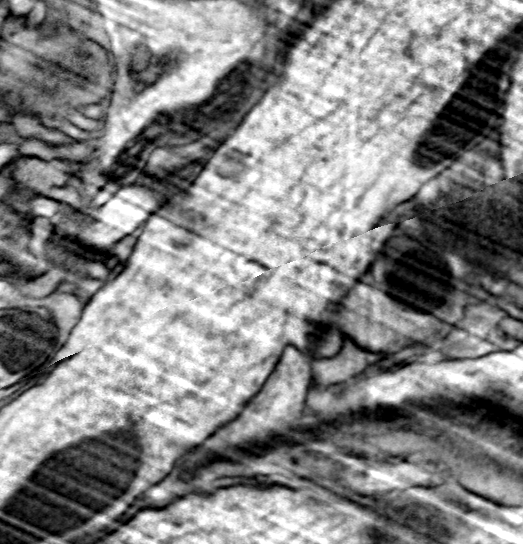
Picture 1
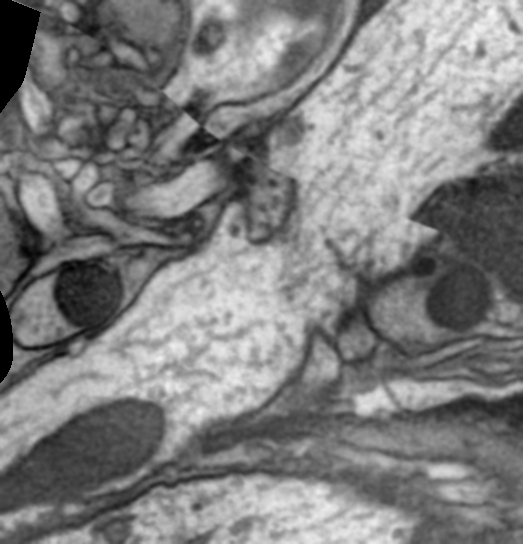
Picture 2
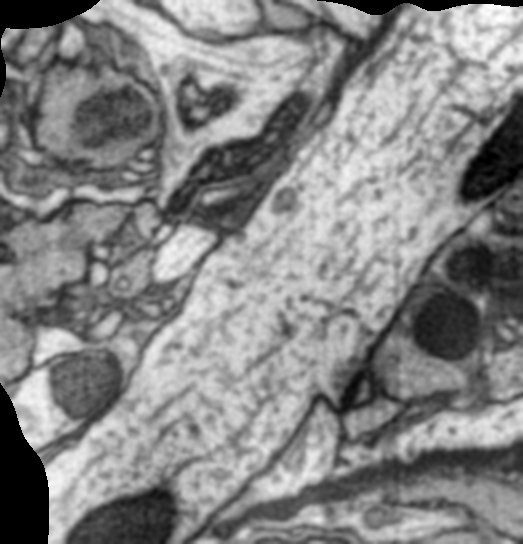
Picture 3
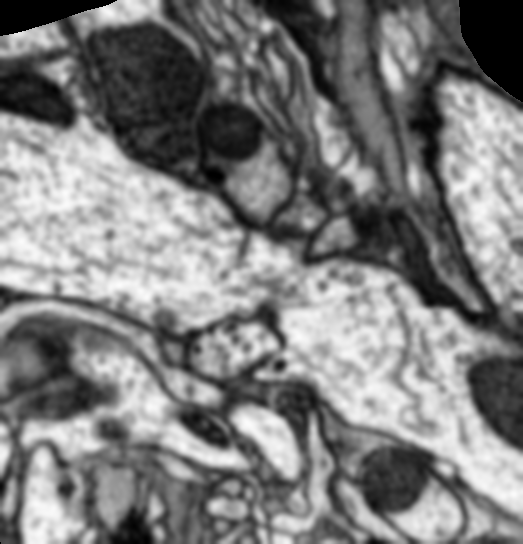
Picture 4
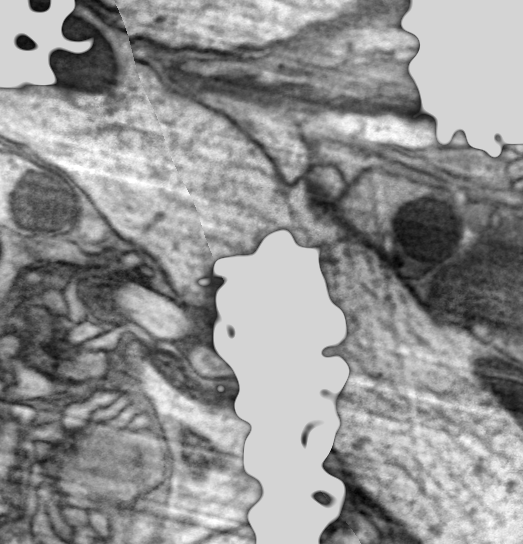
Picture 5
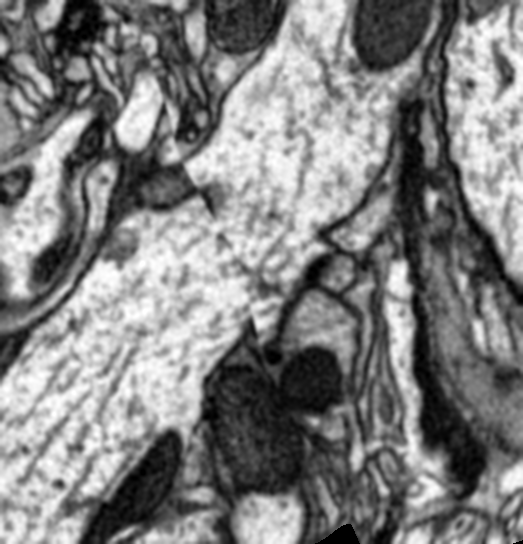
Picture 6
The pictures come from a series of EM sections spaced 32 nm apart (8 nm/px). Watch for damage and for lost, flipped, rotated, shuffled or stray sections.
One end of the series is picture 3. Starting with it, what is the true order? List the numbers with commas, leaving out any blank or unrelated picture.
3, 1, 5, 6, 2, 4

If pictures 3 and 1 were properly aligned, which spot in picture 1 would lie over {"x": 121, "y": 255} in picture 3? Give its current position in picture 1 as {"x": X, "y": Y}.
{"x": 66, "y": 212}

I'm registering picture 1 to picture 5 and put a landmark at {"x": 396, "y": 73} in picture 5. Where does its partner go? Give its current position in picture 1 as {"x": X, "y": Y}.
{"x": 408, "y": 440}

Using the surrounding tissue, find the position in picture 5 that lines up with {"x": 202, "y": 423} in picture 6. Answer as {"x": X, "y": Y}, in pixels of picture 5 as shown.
{"x": 476, "y": 334}

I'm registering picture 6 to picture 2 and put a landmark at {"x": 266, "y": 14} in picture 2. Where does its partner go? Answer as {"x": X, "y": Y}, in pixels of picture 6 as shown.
{"x": 2, "y": 242}

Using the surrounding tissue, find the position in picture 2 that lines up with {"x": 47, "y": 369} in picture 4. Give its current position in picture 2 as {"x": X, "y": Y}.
{"x": 288, "y": 0}

